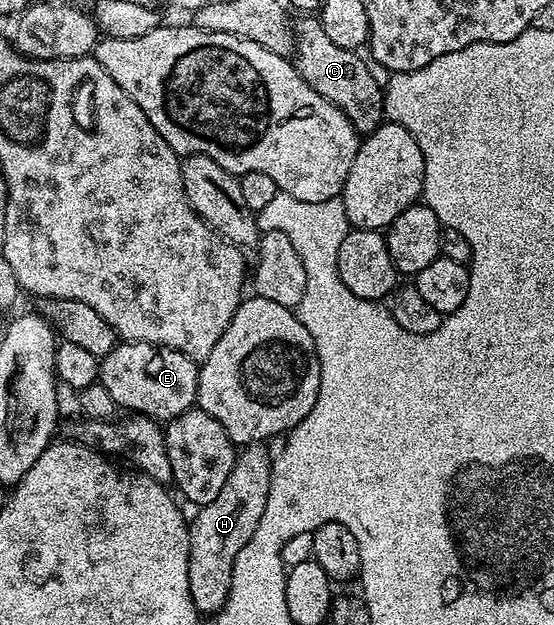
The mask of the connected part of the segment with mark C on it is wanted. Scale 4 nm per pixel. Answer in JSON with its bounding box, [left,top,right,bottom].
[292,17,385,133]

